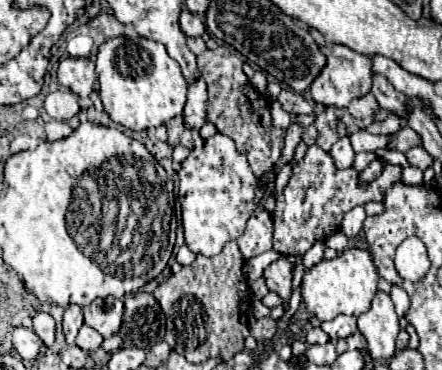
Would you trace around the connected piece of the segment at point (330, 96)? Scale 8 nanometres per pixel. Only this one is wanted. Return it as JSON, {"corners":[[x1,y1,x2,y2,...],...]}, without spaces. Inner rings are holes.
{"corners":[[310,29,310,35,314,37,318,47,322,47,322,53,326,55,326,67,320,71,320,75,310,85,312,99,316,103,322,103,322,105,348,107,352,99,358,99,358,97,366,95,372,87,372,59,352,51,346,45,336,45,336,43,322,45,322,35,316,29]]}

